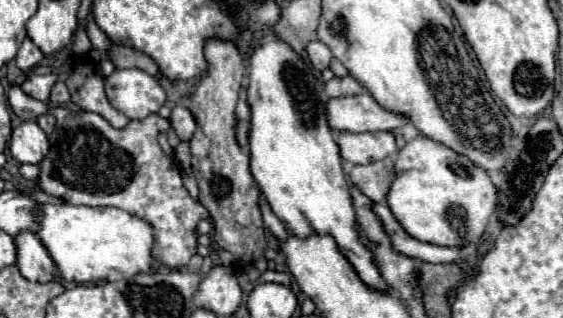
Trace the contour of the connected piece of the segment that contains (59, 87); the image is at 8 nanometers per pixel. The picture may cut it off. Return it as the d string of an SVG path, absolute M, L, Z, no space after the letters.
M59 81L59 83L53 87L49 101L51 101L51 103L55 103L55 105L63 105L63 103L69 103L69 101L71 101L69 89L67 89L67 85L65 85L63 81Z

